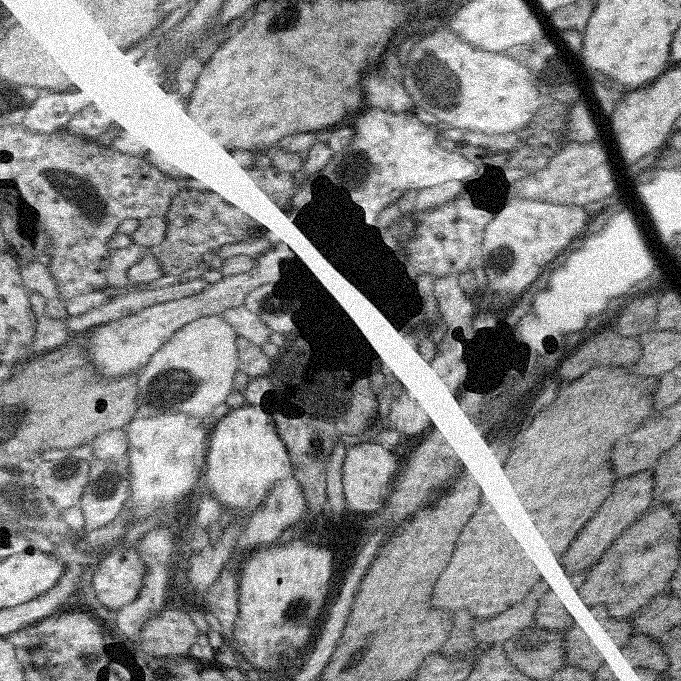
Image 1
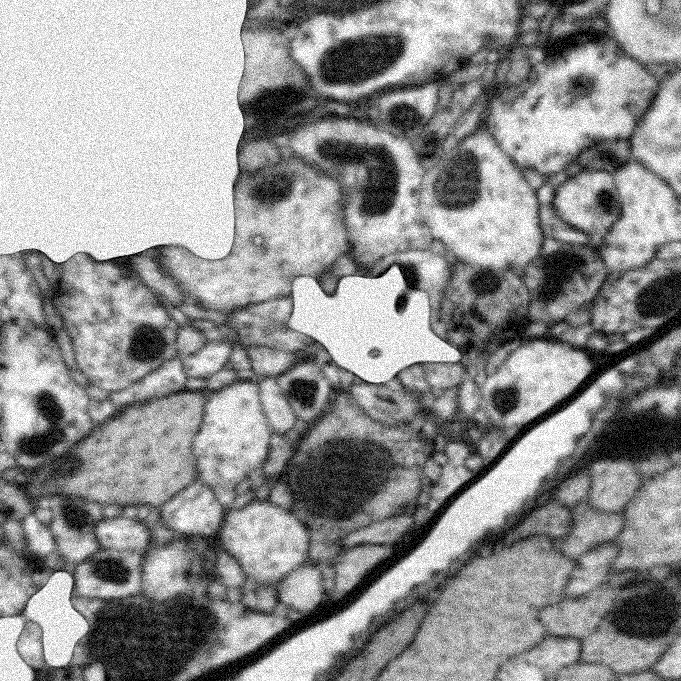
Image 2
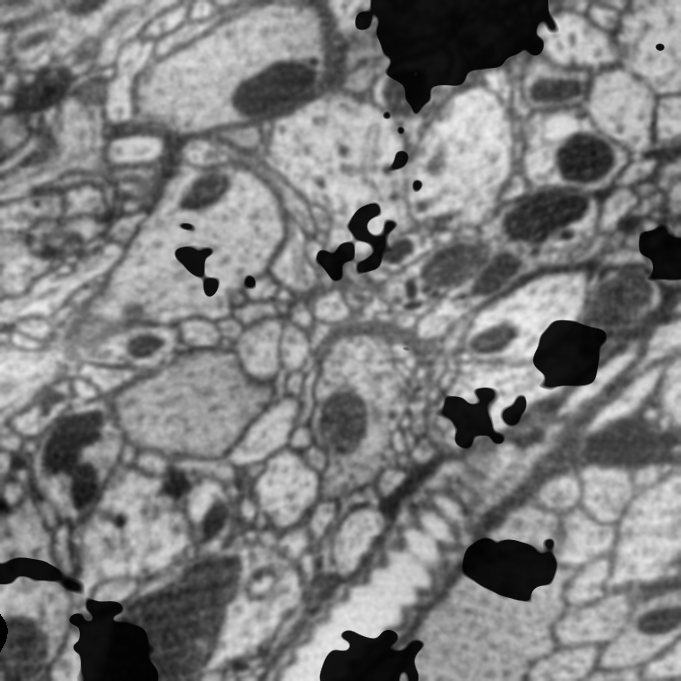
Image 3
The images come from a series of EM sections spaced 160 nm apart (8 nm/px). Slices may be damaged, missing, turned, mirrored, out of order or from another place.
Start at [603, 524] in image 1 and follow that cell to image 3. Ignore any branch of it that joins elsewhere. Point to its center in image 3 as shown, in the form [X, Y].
[560, 672]

